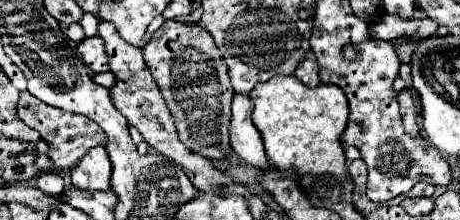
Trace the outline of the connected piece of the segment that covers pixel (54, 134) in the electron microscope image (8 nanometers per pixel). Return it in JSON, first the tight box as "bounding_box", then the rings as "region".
{"bounding_box":[17,90,107,170],"region":[[[27,90],[21,92],[19,104],[17,104],[17,114],[19,114],[19,118],[27,126],[31,126],[33,130],[37,130],[41,134],[41,138],[51,144],[49,158],[53,160],[53,164],[59,170],[71,170],[71,168],[75,168],[79,164],[79,160],[91,148],[95,148],[95,146],[103,146],[105,148],[107,146],[105,132],[95,122],[91,122],[87,116],[83,116],[83,114],[71,114],[71,112],[59,110],[55,106],[47,106],[39,98],[35,98],[33,94],[29,94]]]}

